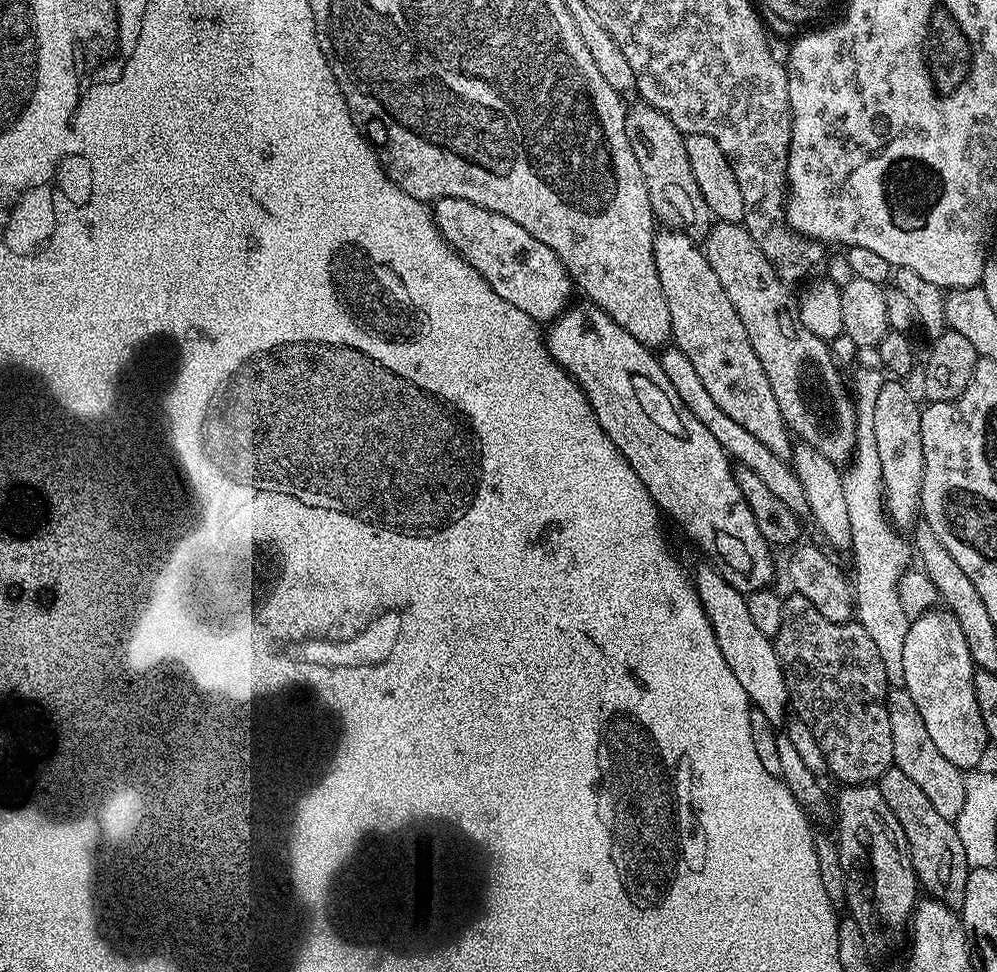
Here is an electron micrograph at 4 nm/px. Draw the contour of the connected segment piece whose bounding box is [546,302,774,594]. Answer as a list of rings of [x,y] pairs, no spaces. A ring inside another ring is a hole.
[[[591,302],[583,303],[573,303],[561,316],[551,321],[549,328],[552,329],[546,332],[546,346],[553,359],[561,367],[567,369],[569,375],[583,389],[584,396],[588,399],[588,405],[591,406],[592,412],[596,415],[596,421],[602,426],[602,430],[610,438],[610,442],[614,442],[616,449],[624,455],[626,462],[634,470],[634,474],[638,474],[638,478],[642,478],[642,486],[646,486],[646,490],[654,498],[656,507],[660,509],[665,517],[673,516],[684,527],[685,534],[708,555],[707,563],[715,568],[716,573],[726,582],[730,582],[730,586],[734,586],[745,594],[769,587],[774,580],[771,549],[769,544],[762,538],[762,534],[758,534],[758,526],[754,523],[754,514],[750,514],[750,506],[746,506],[746,498],[742,494],[742,490],[738,490],[733,461],[724,453],[722,446],[718,446],[714,434],[710,434],[710,430],[706,430],[706,426],[702,426],[702,422],[698,422],[698,418],[694,418],[694,414],[690,414],[690,410],[686,410],[686,402],[682,402],[682,398],[678,398],[678,390],[674,390],[674,386],[670,386],[670,378],[666,378],[657,353],[646,347],[642,342],[638,342],[638,338],[634,338],[626,330],[622,330],[622,326],[618,326],[618,322],[614,322],[595,304]]]

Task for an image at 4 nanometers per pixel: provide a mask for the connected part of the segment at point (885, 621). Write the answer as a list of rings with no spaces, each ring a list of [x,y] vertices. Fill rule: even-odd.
[[[876,382],[860,384],[854,388],[856,450],[850,464],[852,472],[843,473],[852,539],[850,557],[852,556],[852,562],[856,566],[854,616],[866,630],[866,634],[870,634],[874,646],[878,646],[878,654],[882,658],[889,685],[903,688],[902,649],[906,646],[910,617],[906,610],[902,610],[902,602],[898,602],[898,582],[901,574],[909,571],[911,564],[908,563],[913,563],[914,552],[909,541],[900,537],[903,535],[886,515],[884,490],[880,483],[882,462],[878,462],[878,444],[874,442],[874,405],[878,402],[879,389],[880,384]]]

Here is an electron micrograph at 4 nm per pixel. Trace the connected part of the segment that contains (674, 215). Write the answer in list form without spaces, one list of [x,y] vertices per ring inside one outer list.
[[[636,102],[633,108],[631,105],[625,111],[624,121],[626,138],[634,150],[634,158],[638,158],[655,219],[664,223],[661,225],[687,232],[693,238],[707,236],[714,217],[710,206],[706,206],[706,198],[702,198],[702,192],[694,182],[694,172],[690,170],[690,162],[686,158],[684,133],[674,126],[674,122],[670,122],[670,118],[666,118],[666,114],[662,114],[662,110],[643,102]]]

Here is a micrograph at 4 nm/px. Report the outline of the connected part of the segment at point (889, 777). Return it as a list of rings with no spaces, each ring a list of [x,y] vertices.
[[[895,766],[882,773],[878,787],[882,798],[886,798],[886,806],[890,806],[894,818],[898,818],[898,826],[902,826],[902,834],[906,834],[910,862],[916,871],[919,887],[923,891],[925,888],[928,891],[925,893],[931,899],[945,904],[947,908],[963,909],[966,898],[966,878],[970,867],[967,864],[965,851],[962,850],[955,823],[942,818],[942,814],[934,810],[930,798],[926,798],[926,794],[922,794],[921,788],[914,783],[914,778],[902,774],[902,770],[898,770]]]

